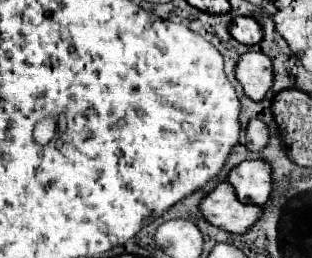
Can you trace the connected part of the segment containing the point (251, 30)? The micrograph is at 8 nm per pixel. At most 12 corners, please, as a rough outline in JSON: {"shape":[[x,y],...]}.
{"shape":[[234,17],[228,31],[244,45],[262,39],[262,27],[254,17]]}

